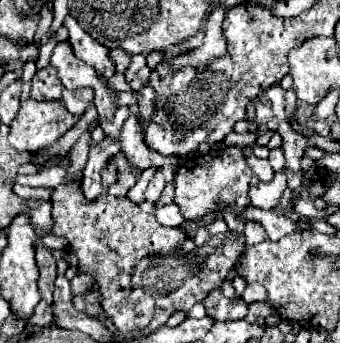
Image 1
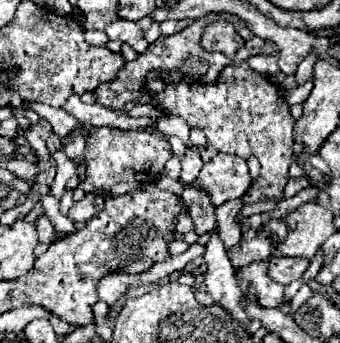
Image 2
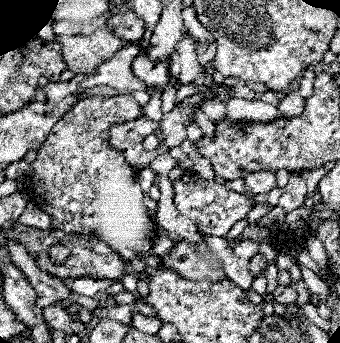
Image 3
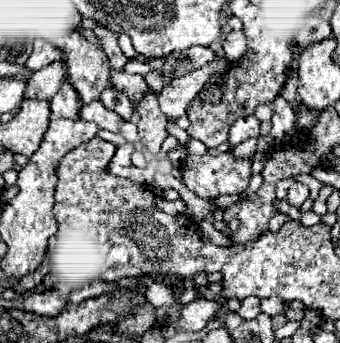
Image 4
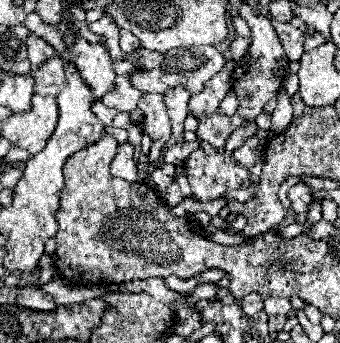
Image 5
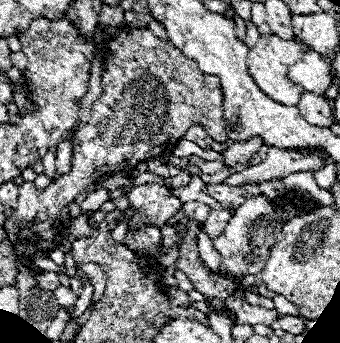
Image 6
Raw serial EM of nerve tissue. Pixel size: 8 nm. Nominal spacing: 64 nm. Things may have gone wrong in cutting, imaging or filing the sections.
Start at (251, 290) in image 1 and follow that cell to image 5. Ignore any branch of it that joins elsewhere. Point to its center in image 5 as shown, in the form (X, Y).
(273, 306)

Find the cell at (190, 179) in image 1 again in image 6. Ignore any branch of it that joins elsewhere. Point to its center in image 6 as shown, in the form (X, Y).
(154, 205)

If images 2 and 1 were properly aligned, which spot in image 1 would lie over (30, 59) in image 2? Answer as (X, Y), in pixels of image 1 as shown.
(323, 269)

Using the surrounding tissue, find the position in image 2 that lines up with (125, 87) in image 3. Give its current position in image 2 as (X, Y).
(257, 221)

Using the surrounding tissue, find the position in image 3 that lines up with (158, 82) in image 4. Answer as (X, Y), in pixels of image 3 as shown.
(218, 92)

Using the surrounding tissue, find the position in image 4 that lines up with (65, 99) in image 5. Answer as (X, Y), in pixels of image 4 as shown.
(60, 104)

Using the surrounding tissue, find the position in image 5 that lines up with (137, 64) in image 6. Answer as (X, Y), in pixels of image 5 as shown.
(90, 251)

